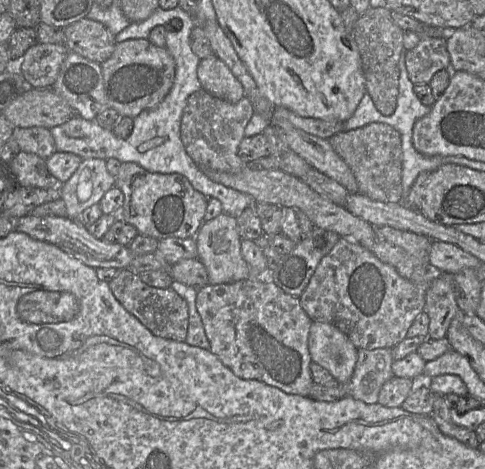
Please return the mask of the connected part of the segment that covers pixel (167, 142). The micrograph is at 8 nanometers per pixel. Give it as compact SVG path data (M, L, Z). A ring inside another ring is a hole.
M179 5L170 10L158 7L147 19L132 22L128 27L116 35L117 43L129 39L147 39L151 30L159 25L166 25L170 20L178 18L182 26L177 31L166 31L166 48L175 61L174 83L163 99L153 109L142 111L133 118L133 131L126 139L117 137L112 130L102 128L95 120L86 120L75 115L62 125L50 129L54 138L57 152L69 152L78 155L82 160L89 158L115 158L121 163L133 162L151 173L178 173L185 176L193 188L206 198L216 198L221 202L223 213L238 216L246 208L253 207L253 199L240 191L226 187L212 181L188 156L180 136L181 119L187 98L202 89L197 77L200 58L192 51L190 35L196 26L196 19L185 12Z

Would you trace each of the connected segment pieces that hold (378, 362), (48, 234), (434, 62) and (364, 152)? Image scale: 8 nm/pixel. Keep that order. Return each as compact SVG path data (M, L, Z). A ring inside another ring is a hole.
M390 348L358 350L355 369L347 383L336 385L312 383L308 397L324 402L334 402L351 397L366 404L375 404L378 402L382 386L394 377L393 362Z
M28 214L15 221L15 230L25 233L35 240L53 244L93 269L115 268L124 270L128 268L135 257L127 245L114 244L103 239L97 239L78 220L72 220L68 217L38 217Z
M421 36L420 42L405 52L405 65L414 85L429 84L437 71L450 68L446 38Z
M373 122L336 133L328 141L353 172L358 193L384 203L403 201L402 145L400 133L395 128L386 123Z

